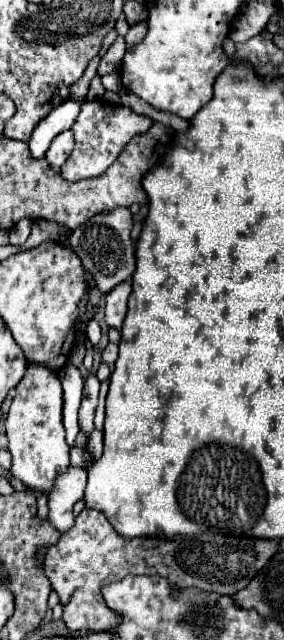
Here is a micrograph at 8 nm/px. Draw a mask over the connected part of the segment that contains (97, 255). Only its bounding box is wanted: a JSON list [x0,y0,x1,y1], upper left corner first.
[69,208,135,294]

